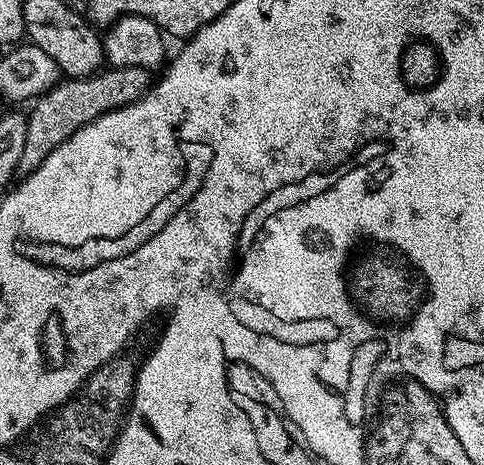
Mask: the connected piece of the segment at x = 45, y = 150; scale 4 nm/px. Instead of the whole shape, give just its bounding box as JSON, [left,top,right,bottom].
[19,67,153,174]

